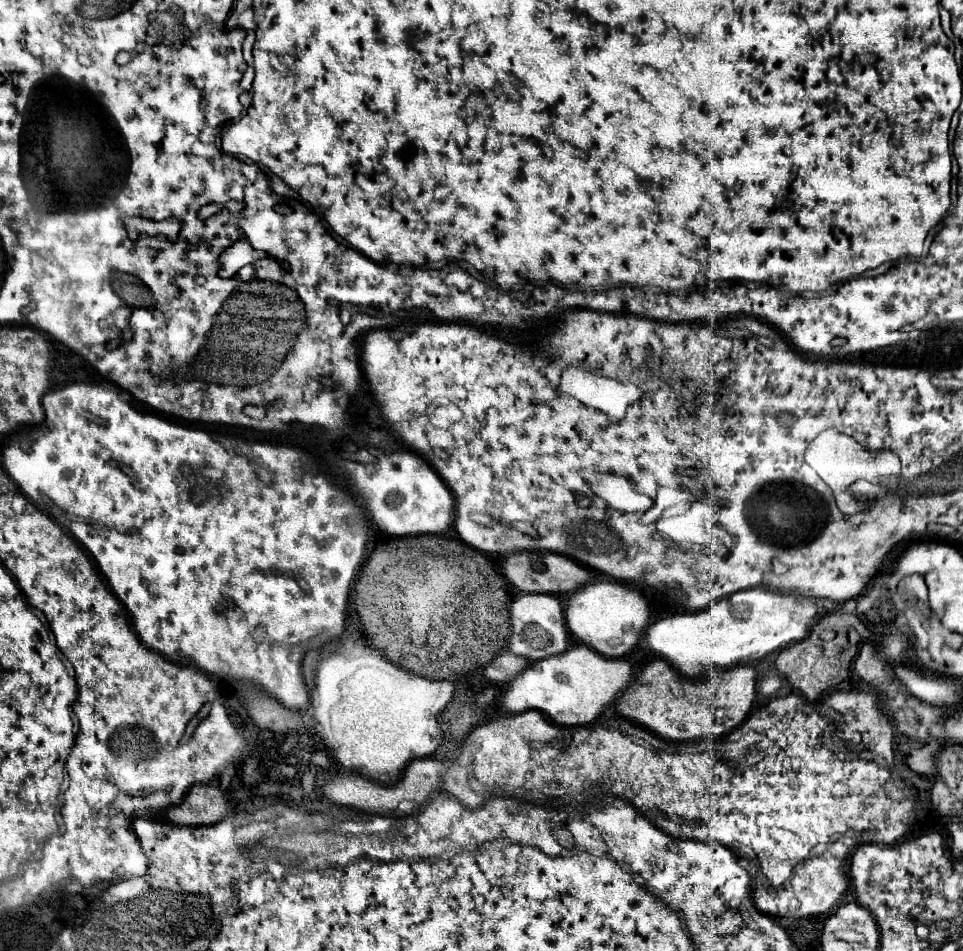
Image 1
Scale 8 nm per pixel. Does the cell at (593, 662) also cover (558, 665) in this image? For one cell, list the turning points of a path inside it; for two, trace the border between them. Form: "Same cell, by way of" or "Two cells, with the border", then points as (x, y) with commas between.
Same cell, by way of (575, 668)

